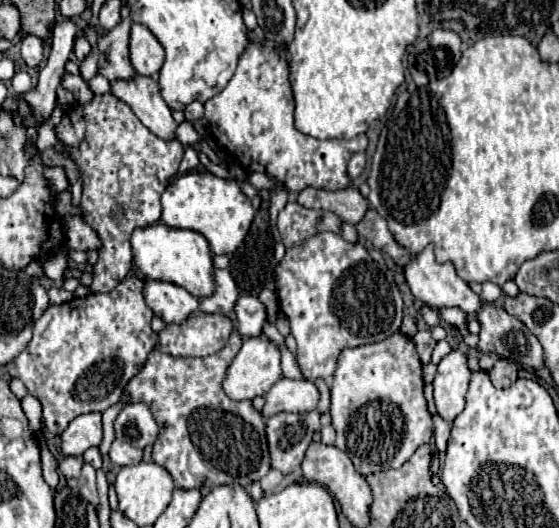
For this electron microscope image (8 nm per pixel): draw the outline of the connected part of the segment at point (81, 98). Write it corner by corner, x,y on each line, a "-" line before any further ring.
64,72
62,78
60,78
60,84
62,84
64,90
70,90
70,92
74,94
74,98
76,98
78,104
86,104
86,102
90,102
92,96
94,96
94,94
90,92
86,80
84,80
82,76
78,76
78,74

